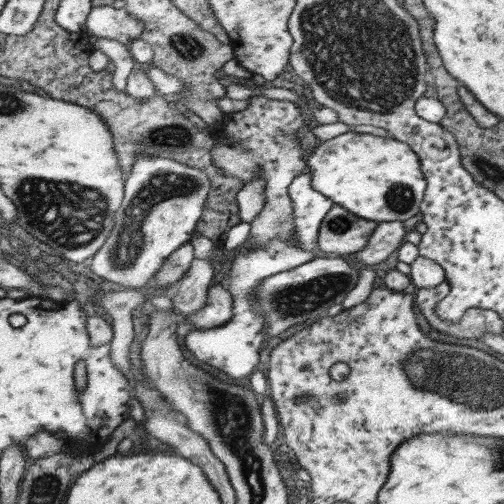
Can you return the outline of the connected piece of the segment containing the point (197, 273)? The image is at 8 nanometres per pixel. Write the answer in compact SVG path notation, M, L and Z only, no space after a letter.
M195 258L189 272L180 280L181 285L173 298L173 306L187 316L204 308L216 272L217 265L212 259Z

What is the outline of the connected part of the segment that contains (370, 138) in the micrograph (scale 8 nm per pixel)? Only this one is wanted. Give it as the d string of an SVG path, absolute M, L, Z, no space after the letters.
M348 131L324 140L307 159L311 182L316 191L327 195L334 205L351 210L367 221L403 223L420 210L426 180L420 171L420 159L403 142L391 136Z

